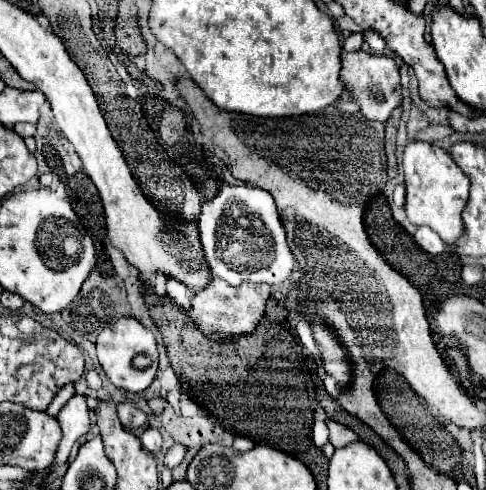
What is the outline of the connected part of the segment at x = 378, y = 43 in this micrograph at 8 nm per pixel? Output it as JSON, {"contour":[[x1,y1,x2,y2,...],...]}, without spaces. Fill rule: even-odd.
{"contour":[[367,30,367,34,365,34,365,42,369,44,371,50,375,50,375,54,381,54,381,52,387,48,385,40,383,40,377,32,373,32,373,30]]}

